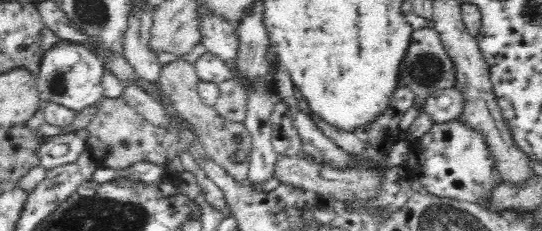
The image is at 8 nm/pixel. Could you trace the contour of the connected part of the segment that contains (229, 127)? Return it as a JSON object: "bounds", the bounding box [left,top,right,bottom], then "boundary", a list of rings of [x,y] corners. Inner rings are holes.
{"bounds":[161,58,252,183],"boundary":[[[181,58],[162,66],[161,87],[168,96],[171,96],[174,112],[179,114],[181,118],[189,120],[191,128],[197,136],[196,140],[205,149],[209,158],[224,168],[225,172],[238,183],[247,183],[252,149],[251,133],[244,123],[226,120],[220,117],[213,108],[203,104],[198,93],[200,82],[194,64],[189,64]]]}

